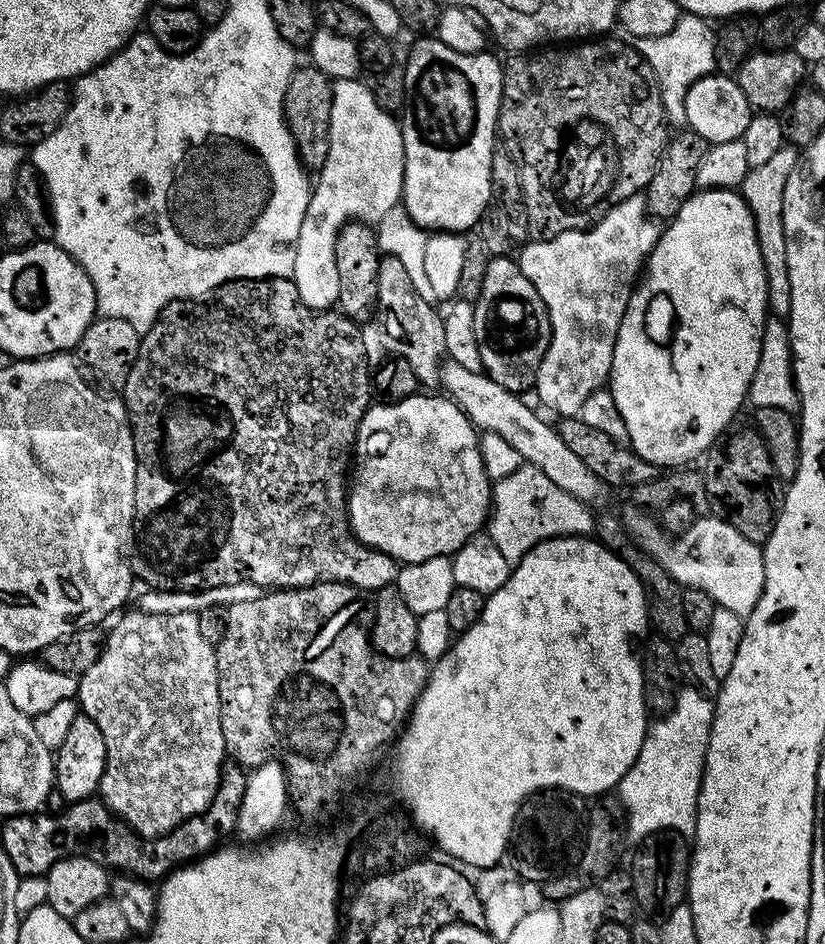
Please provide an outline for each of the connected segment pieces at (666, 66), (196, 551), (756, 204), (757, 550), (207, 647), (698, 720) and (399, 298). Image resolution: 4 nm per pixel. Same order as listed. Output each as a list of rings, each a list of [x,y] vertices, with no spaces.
[[[691,14],[681,15],[678,26],[670,30],[670,34],[662,34],[658,38],[635,38],[634,46],[646,58],[646,62],[654,70],[656,81],[662,94],[664,112],[668,116],[669,125],[683,125],[686,121],[686,96],[690,86],[704,76],[716,72],[714,46],[716,33],[713,25],[703,16]]]
[[[270,276],[266,280],[228,280],[214,289],[207,298],[183,299],[169,302],[157,316],[157,320],[150,326],[148,332],[141,335],[140,349],[134,358],[134,366],[130,366],[130,374],[126,378],[122,389],[122,403],[124,411],[128,413],[128,425],[132,428],[132,441],[136,451],[136,489],[134,502],[136,503],[136,519],[134,521],[134,544],[140,547],[140,560],[144,565],[138,568],[138,576],[145,580],[149,589],[162,591],[202,591],[210,587],[226,586],[228,583],[256,583],[263,590],[283,590],[286,588],[309,588],[315,584],[349,584],[360,588],[369,594],[375,594],[380,588],[391,588],[395,585],[396,576],[401,565],[384,552],[368,548],[352,535],[348,527],[348,489],[346,481],[350,476],[350,465],[354,460],[356,435],[360,429],[362,418],[368,413],[373,403],[372,378],[368,352],[364,349],[364,336],[360,333],[361,326],[355,319],[345,316],[340,310],[322,310],[311,308],[299,297],[296,284],[287,276]]]
[[[795,147],[778,149],[763,166],[749,168],[746,178],[739,186],[746,206],[754,218],[754,228],[758,234],[758,250],[762,250],[762,266],[766,266],[768,279],[768,306],[776,318],[787,317],[790,310],[790,262],[786,262],[786,226],[782,222],[782,198],[786,194],[786,182],[794,174],[801,153]]]
[[[632,508],[622,512],[628,535],[641,548],[646,549],[685,589],[705,591],[715,605],[734,610],[734,614],[745,618],[752,613],[754,606],[758,606],[758,598],[764,585],[764,553],[761,545],[738,534],[734,526],[715,514],[701,515],[687,530],[673,538],[653,517],[651,520],[650,517],[643,516],[648,514]]]
[[[134,610],[134,612],[125,611],[120,621],[113,626],[112,632],[107,633],[104,649],[102,654],[98,658],[98,662],[94,662],[94,666],[90,666],[90,670],[86,670],[86,674],[82,674],[78,677],[78,708],[83,715],[89,716],[93,722],[98,726],[98,730],[102,730],[102,738],[106,742],[106,766],[104,767],[104,777],[100,780],[100,786],[98,789],[99,799],[104,801],[113,816],[124,821],[132,831],[137,832],[140,836],[147,836],[149,838],[154,836],[165,836],[168,832],[173,832],[178,825],[184,820],[191,820],[199,817],[212,804],[212,799],[216,796],[216,791],[220,788],[220,767],[223,766],[224,760],[226,761],[226,749],[224,747],[224,735],[222,734],[222,722],[220,721],[220,695],[218,694],[218,670],[216,669],[216,649],[210,642],[206,642],[206,639],[202,638],[201,631],[199,630],[199,622],[197,613],[194,612],[182,612],[182,613],[148,613],[141,610]]]
[[[684,686],[670,711],[663,713],[657,724],[649,723],[642,750],[638,750],[634,766],[626,770],[618,785],[619,803],[626,813],[626,832],[634,841],[644,841],[665,830],[679,832],[685,838],[695,837],[698,794],[710,742],[713,707],[713,701],[699,688]]]
[[[385,255],[378,266],[375,311],[380,311],[380,344],[385,353],[401,356],[414,366],[414,374],[425,389],[432,390],[440,384],[440,369],[446,353],[446,330],[444,317],[432,309],[432,300],[422,298],[406,274],[406,266],[398,258]]]

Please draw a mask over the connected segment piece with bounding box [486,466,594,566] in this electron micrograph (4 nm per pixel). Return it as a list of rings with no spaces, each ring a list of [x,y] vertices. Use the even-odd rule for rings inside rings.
[[[523,466],[493,483],[486,534],[506,557],[506,562],[515,566],[534,546],[556,536],[588,536],[594,528],[594,516],[588,512],[591,512],[589,505],[566,494],[566,490],[558,490],[542,470]]]

